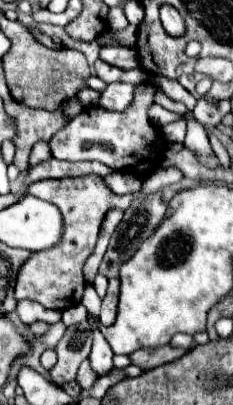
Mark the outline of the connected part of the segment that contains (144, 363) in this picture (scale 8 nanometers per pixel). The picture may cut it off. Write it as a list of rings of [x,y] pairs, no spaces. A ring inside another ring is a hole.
[[[166,344],[160,348],[140,348],[140,350],[132,352],[130,358],[132,358],[132,364],[148,370],[148,368],[156,368],[156,366],[174,362],[174,360],[182,358],[186,352],[188,350],[184,350],[184,348],[174,348],[174,346]]]

